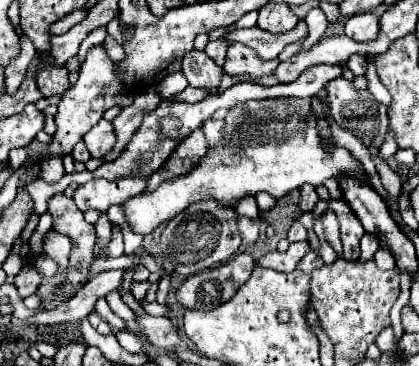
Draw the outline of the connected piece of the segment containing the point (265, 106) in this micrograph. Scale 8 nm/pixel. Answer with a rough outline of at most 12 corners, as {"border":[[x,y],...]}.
{"border":[[309,99],[231,107],[227,143],[121,203],[149,235],[197,201],[287,197],[369,175]]}

